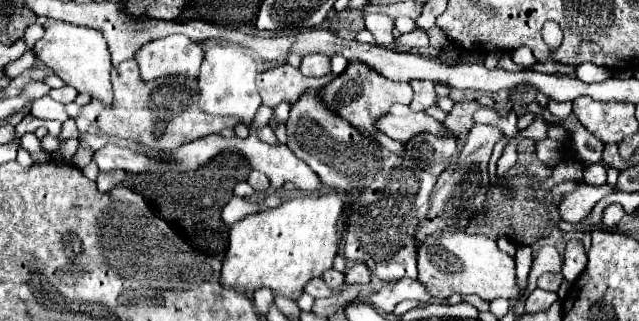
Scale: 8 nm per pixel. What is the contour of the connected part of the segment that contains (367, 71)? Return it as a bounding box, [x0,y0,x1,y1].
[321,61,413,133]

